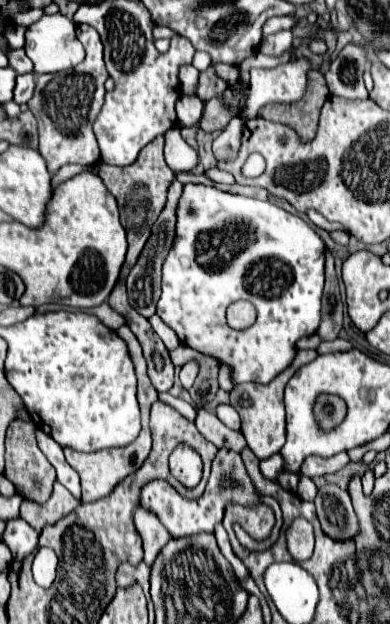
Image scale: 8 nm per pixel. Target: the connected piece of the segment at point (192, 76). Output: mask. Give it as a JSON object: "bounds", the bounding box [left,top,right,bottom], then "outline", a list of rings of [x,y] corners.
{"bounds":[179,64,199,94],"outline":[[[183,64],[179,68],[179,84],[181,84],[181,92],[183,94],[195,94],[197,76],[199,76],[199,70],[193,68],[191,64]]]}

